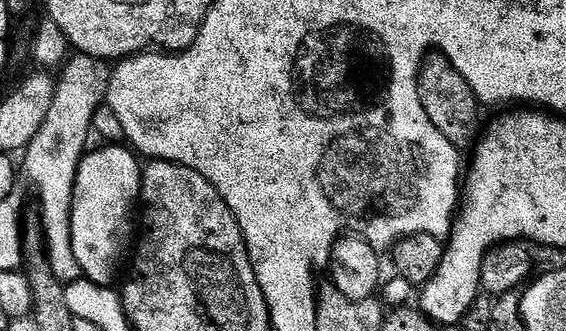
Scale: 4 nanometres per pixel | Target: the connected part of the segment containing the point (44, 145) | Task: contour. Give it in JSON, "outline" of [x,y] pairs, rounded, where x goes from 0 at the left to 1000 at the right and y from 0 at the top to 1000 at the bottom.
{"outline":[[[147,166],[133,169],[129,178],[111,211],[115,221],[102,233],[95,311],[88,323],[88,347],[81,347],[81,372],[74,372],[67,408],[53,417],[39,462],[39,477],[42,474],[41,532],[44,523],[51,550],[78,559],[78,583],[111,583],[118,601],[125,598],[127,571],[134,559],[134,520],[141,502],[141,483],[157,447],[155,402],[164,399],[164,353],[186,302],[187,263],[198,254],[198,208],[186,187]]]}

